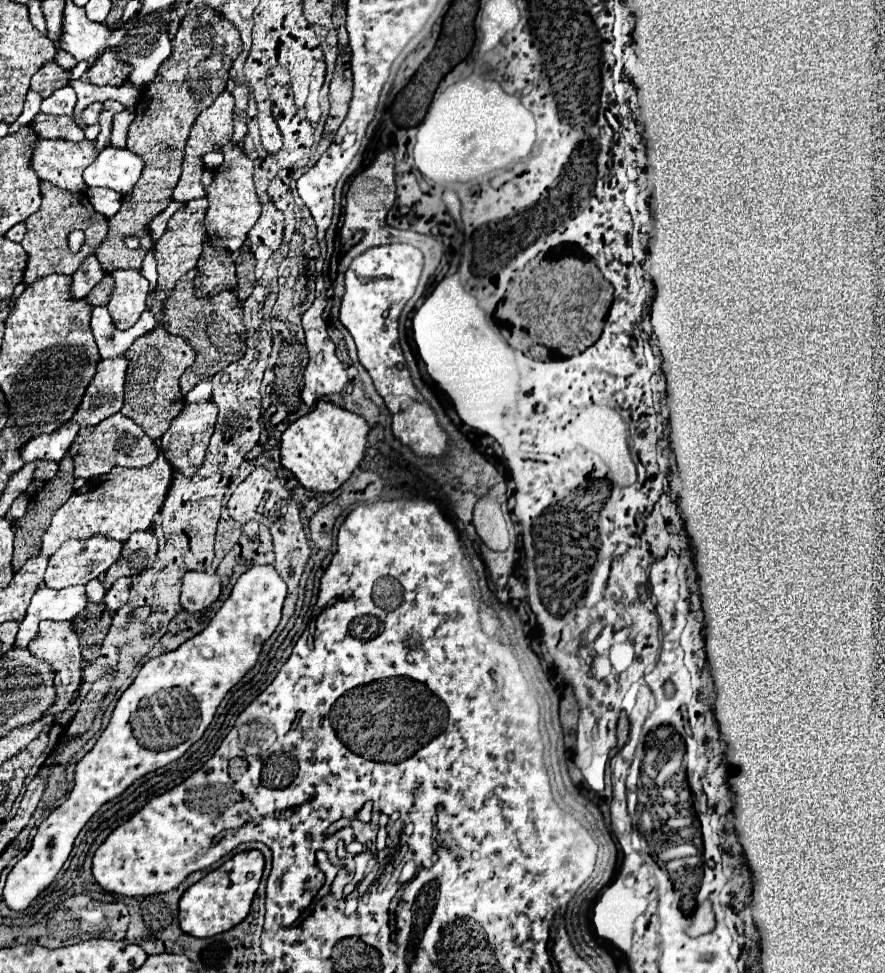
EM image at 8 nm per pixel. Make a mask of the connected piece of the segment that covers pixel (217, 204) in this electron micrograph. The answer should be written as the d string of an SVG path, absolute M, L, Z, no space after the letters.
M232 142L222 148L224 162L220 168L214 170L214 182L206 188L206 198L210 202L208 214L206 214L206 232L212 246L222 246L226 252L236 254L240 246L246 240L248 230L256 224L260 216L260 202L254 192L254 166L252 160L248 160L240 146L234 146Z

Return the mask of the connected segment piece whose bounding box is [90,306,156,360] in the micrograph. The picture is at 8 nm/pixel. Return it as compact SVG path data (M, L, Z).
M94 306L92 308L92 318L90 318L90 328L92 328L92 334L94 334L94 340L98 344L98 350L100 350L100 360L106 360L106 358L118 358L122 356L130 346L132 342L150 332L152 328L156 326L154 322L154 316L152 312L144 312L138 320L136 326L128 328L128 330L116 330L114 328L114 322L110 320L108 316L108 310L104 306Z

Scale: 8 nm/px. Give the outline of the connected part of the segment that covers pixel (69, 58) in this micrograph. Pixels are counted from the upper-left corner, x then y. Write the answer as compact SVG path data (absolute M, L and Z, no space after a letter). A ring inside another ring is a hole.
M62 48L56 52L56 56L54 56L54 62L58 64L58 66L62 66L62 68L74 68L78 62L74 60L74 56L70 54L70 52L64 52Z

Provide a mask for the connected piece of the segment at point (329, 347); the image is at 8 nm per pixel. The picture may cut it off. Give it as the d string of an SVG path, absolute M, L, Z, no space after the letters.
M318 296L314 300L314 304L304 312L302 316L302 328L306 332L306 348L308 348L308 366L304 370L304 388L302 388L302 400L306 402L306 406L314 406L322 396L334 394L334 392L342 392L342 388L348 384L348 374L346 368L342 366L342 362L336 358L336 346L334 342L328 338L326 332L326 324L322 318L322 310L326 306L326 298Z

